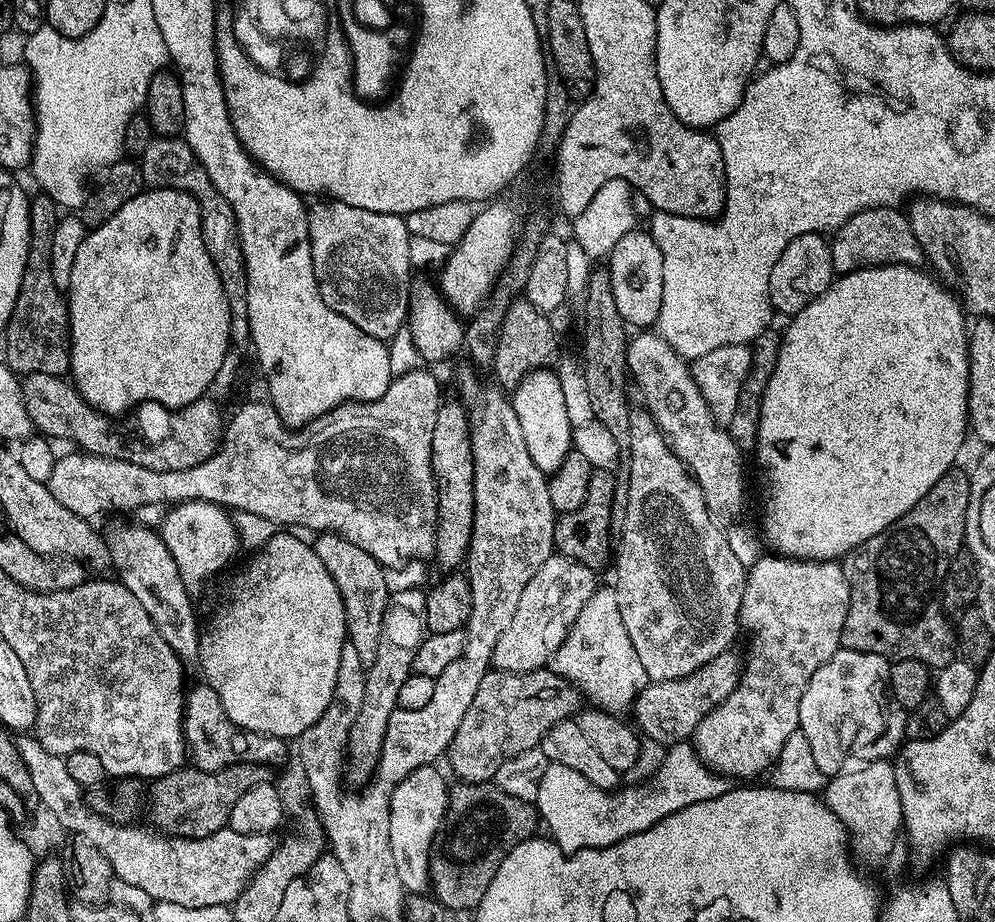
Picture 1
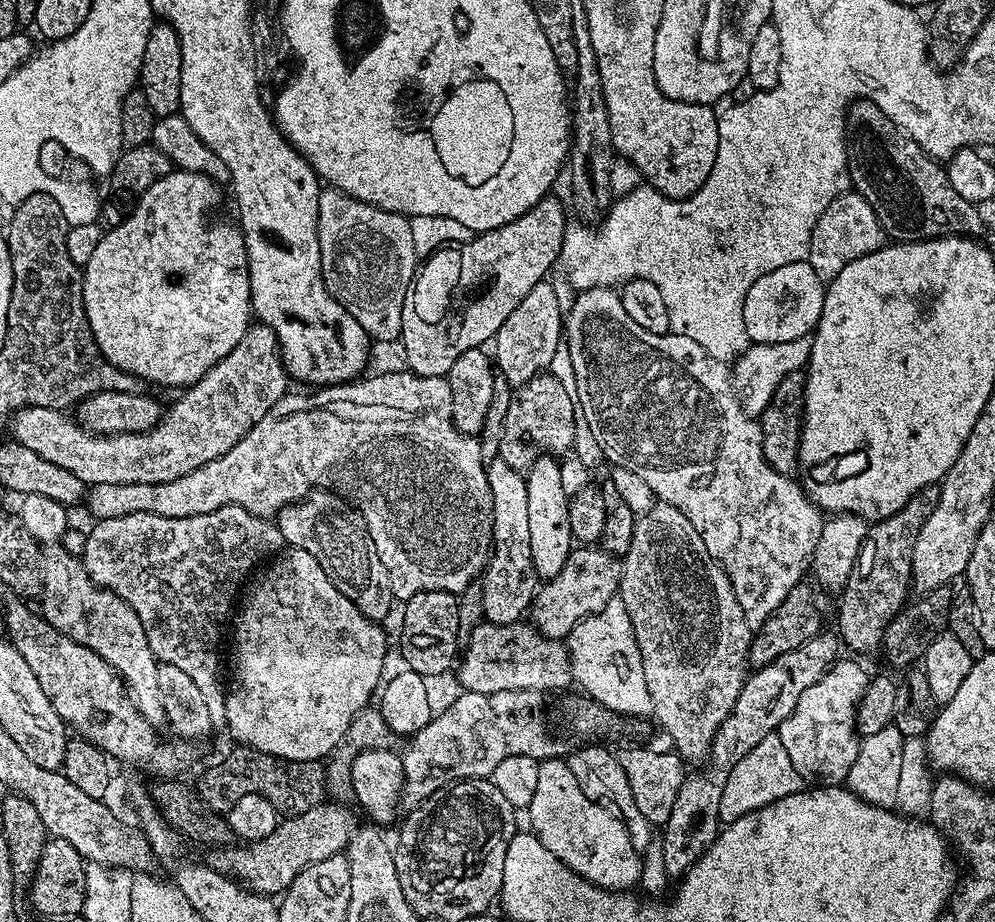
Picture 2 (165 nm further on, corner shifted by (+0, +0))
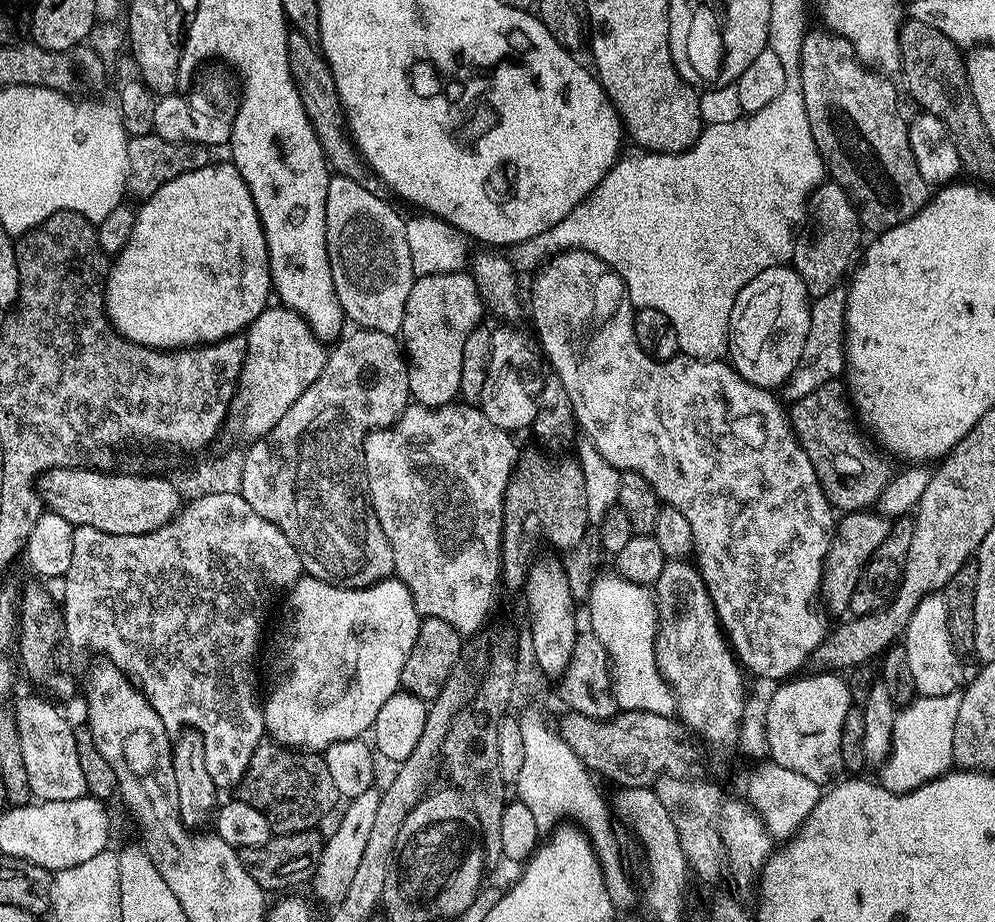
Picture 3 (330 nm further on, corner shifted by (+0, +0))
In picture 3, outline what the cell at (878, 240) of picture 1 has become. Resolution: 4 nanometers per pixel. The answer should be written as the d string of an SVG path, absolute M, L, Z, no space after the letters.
M831 182L819 184L808 198L806 219L799 229L795 244L792 245L790 261L791 267L804 279L809 297L830 294L830 290L837 288L845 279L861 251L860 236L862 237L860 219L842 186Z

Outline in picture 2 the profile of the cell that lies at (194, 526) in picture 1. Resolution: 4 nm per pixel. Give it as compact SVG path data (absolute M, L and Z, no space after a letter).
M233 504L190 518L136 513L92 525L82 551L88 577L97 588L111 590L135 610L153 656L190 676L206 698L213 729L223 729L226 692L220 689L219 652L224 623L229 623L238 593L254 570L285 547L279 527Z

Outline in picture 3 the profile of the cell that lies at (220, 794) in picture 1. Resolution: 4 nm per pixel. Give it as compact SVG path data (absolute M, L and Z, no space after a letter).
M271 738L261 740L254 754L250 754L250 764L238 785L238 796L254 806L254 810L262 810L276 834L315 829L316 823L338 803L334 778L326 770L323 755L287 748Z

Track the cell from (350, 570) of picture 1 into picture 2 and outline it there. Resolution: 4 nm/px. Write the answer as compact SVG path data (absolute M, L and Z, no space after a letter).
M312 490L297 504L288 504L278 514L278 527L284 535L285 545L306 550L306 554L318 558L318 566L326 570L326 578L358 606L365 618L384 622L394 605L390 574L386 574L374 538L370 538L366 522L357 508L335 492Z

